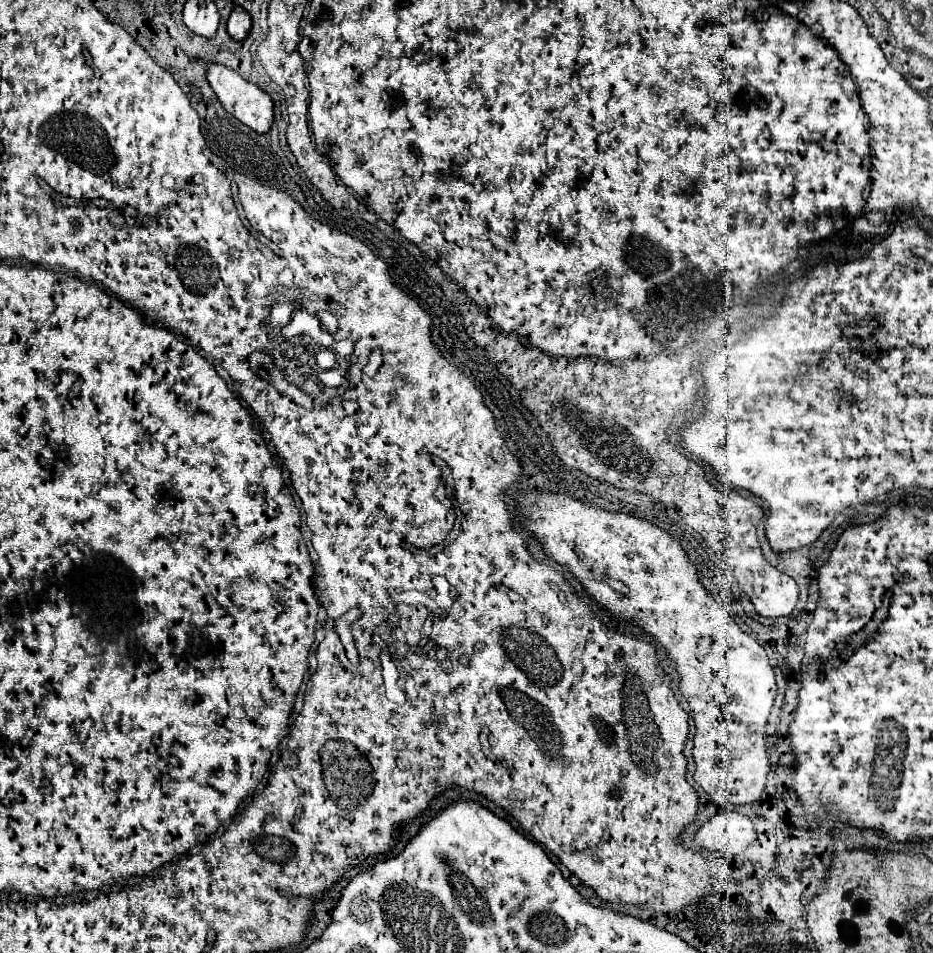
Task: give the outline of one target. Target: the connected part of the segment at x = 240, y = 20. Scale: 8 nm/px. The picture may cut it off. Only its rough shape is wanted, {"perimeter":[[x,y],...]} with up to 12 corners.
{"perimeter":[[234,7],[228,17],[230,37],[242,41],[248,35],[248,11]]}

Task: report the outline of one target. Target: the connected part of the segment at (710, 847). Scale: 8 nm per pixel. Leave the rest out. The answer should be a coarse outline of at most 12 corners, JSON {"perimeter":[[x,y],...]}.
{"perimeter":[[720,811],[694,841],[734,857],[756,839],[746,815]]}

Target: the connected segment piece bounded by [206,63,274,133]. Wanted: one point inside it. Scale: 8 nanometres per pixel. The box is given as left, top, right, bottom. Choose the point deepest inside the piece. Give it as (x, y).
(247, 102)

